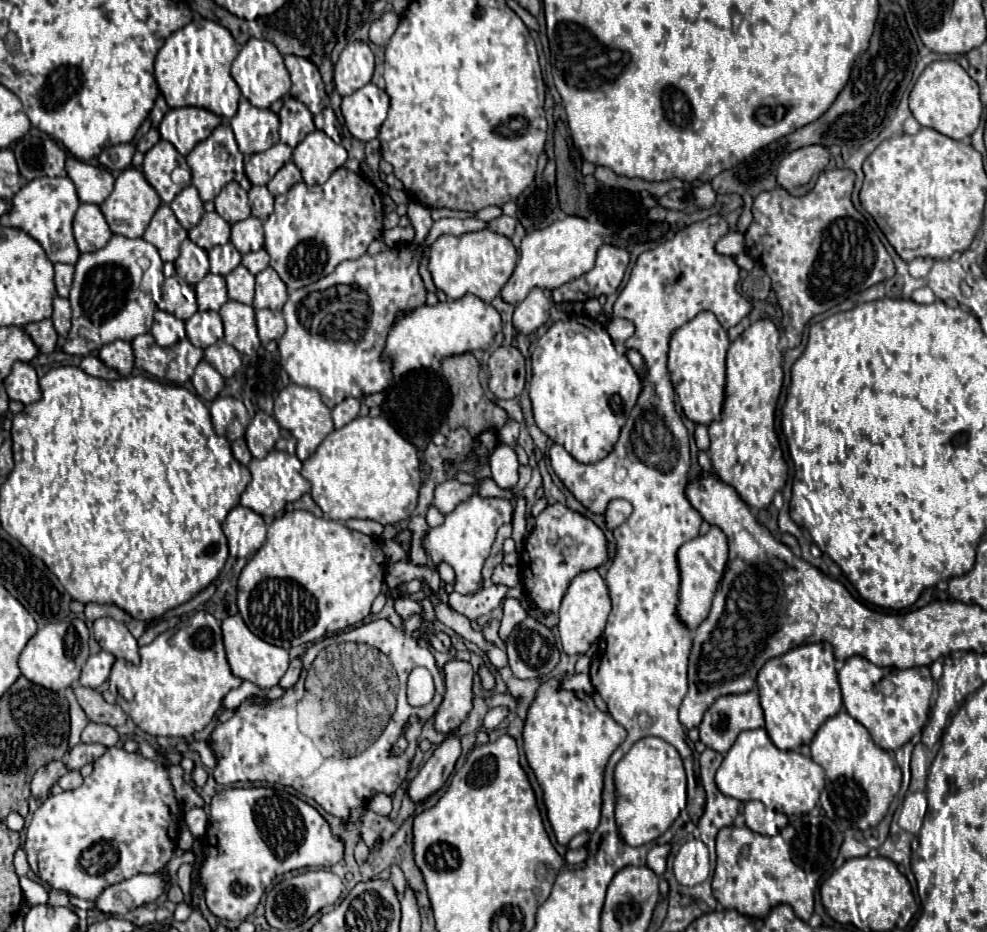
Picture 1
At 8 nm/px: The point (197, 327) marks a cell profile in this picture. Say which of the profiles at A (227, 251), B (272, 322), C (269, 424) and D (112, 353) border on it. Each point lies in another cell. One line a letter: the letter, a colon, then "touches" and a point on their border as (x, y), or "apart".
A: apart
B: apart
C: apart
D: apart

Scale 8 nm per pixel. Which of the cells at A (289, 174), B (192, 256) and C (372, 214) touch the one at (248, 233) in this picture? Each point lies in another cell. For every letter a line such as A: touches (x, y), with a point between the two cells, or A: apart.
A: apart
B: apart
C: touches (263, 233)

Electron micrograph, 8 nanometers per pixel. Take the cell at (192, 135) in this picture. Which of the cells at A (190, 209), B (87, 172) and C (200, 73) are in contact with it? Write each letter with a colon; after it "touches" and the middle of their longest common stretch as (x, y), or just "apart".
A: apart
B: apart
C: touches (200, 107)

